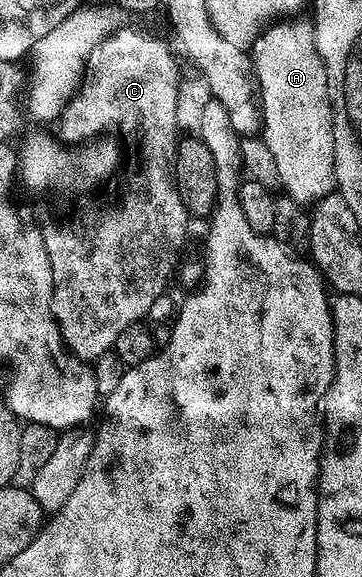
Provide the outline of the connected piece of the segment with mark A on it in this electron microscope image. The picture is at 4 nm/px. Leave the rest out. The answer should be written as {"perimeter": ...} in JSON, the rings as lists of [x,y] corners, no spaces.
{"perimeter":[[[281,18],[270,23],[252,41],[251,61],[261,106],[261,126],[267,150],[275,158],[279,170],[279,184],[284,195],[303,206],[312,206],[316,200],[334,191],[333,178],[333,115],[327,90],[327,70],[319,58],[313,37],[313,21],[301,18]]]}

